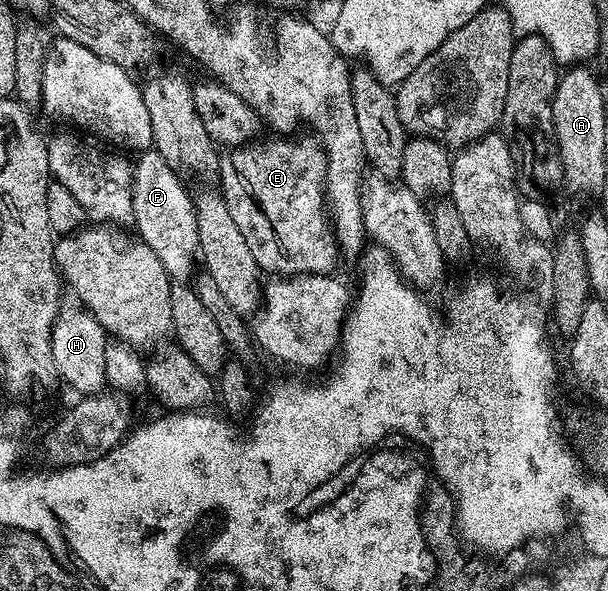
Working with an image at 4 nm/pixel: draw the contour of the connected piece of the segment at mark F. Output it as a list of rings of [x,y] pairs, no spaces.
[[[144,150],[137,156],[140,157],[135,157],[132,165],[132,224],[135,235],[144,240],[154,254],[158,254],[158,262],[166,266],[173,281],[187,281],[193,275],[192,263],[197,263],[200,247],[193,197],[190,192],[188,196],[184,189],[179,176],[181,173],[169,166],[162,153]]]

